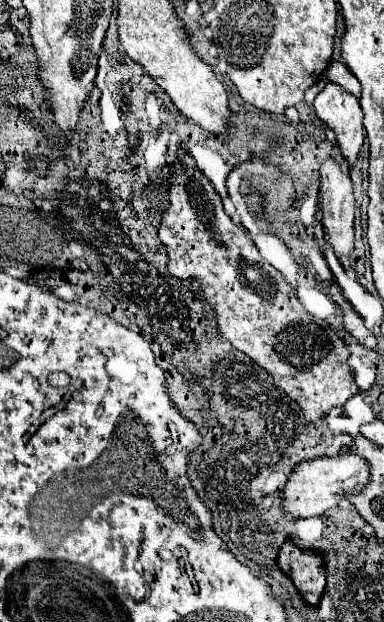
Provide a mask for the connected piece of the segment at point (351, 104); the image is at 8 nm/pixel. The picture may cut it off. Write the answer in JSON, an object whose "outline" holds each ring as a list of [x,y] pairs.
{"outline":[[[327,82],[325,90],[317,94],[313,106],[317,116],[335,132],[339,152],[345,160],[347,170],[351,170],[357,162],[365,138],[359,100],[353,94],[347,94],[341,86]]]}

